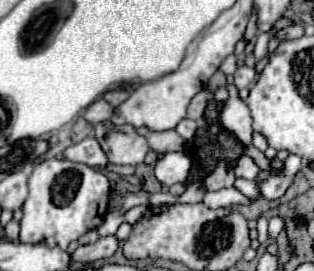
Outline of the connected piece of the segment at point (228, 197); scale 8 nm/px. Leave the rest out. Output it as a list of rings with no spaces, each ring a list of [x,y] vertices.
[[[236,187],[208,191],[204,195],[204,205],[210,209],[220,209],[220,207],[230,207],[230,205],[250,205],[250,203],[252,203],[252,199],[242,195]]]

